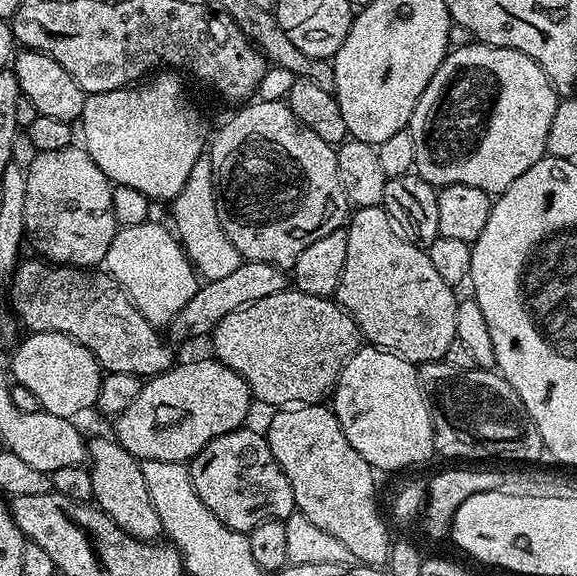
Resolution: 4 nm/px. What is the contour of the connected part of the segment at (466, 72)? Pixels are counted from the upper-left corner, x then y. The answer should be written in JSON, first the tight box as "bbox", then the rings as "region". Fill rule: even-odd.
{"bbox":[407,41,558,197],"region":[[[469,41],[466,47],[454,46],[449,54],[445,56],[445,60],[439,65],[435,77],[431,77],[427,89],[423,89],[423,93],[419,97],[419,105],[415,105],[415,113],[411,117],[407,128],[415,141],[415,161],[413,166],[416,174],[427,180],[432,187],[438,189],[452,183],[455,185],[475,185],[475,189],[483,189],[491,197],[500,195],[502,191],[506,191],[509,188],[511,181],[516,181],[517,178],[523,177],[523,173],[527,173],[527,169],[531,169],[531,165],[535,165],[535,161],[545,158],[547,154],[545,149],[547,133],[551,133],[551,117],[555,117],[555,109],[558,102],[557,90],[551,85],[547,73],[543,73],[541,66],[531,57],[527,57],[527,53],[519,53],[519,49],[492,47],[486,43],[478,43],[476,41]]]}

